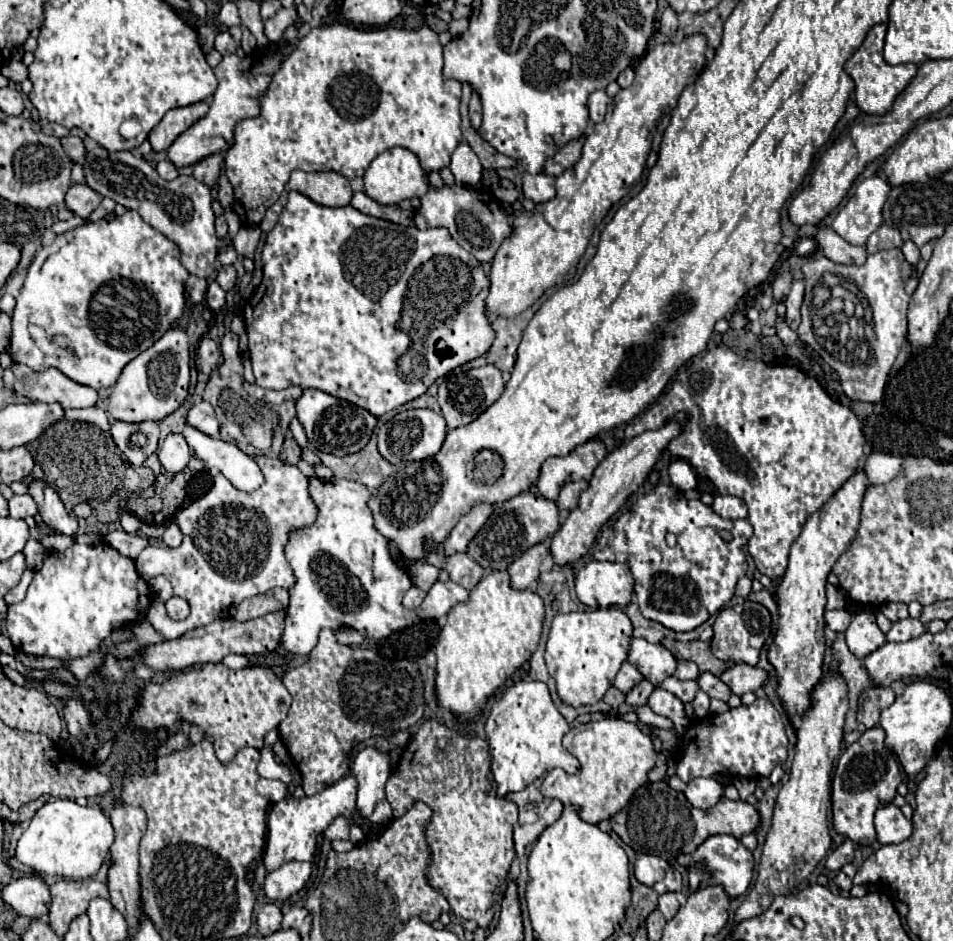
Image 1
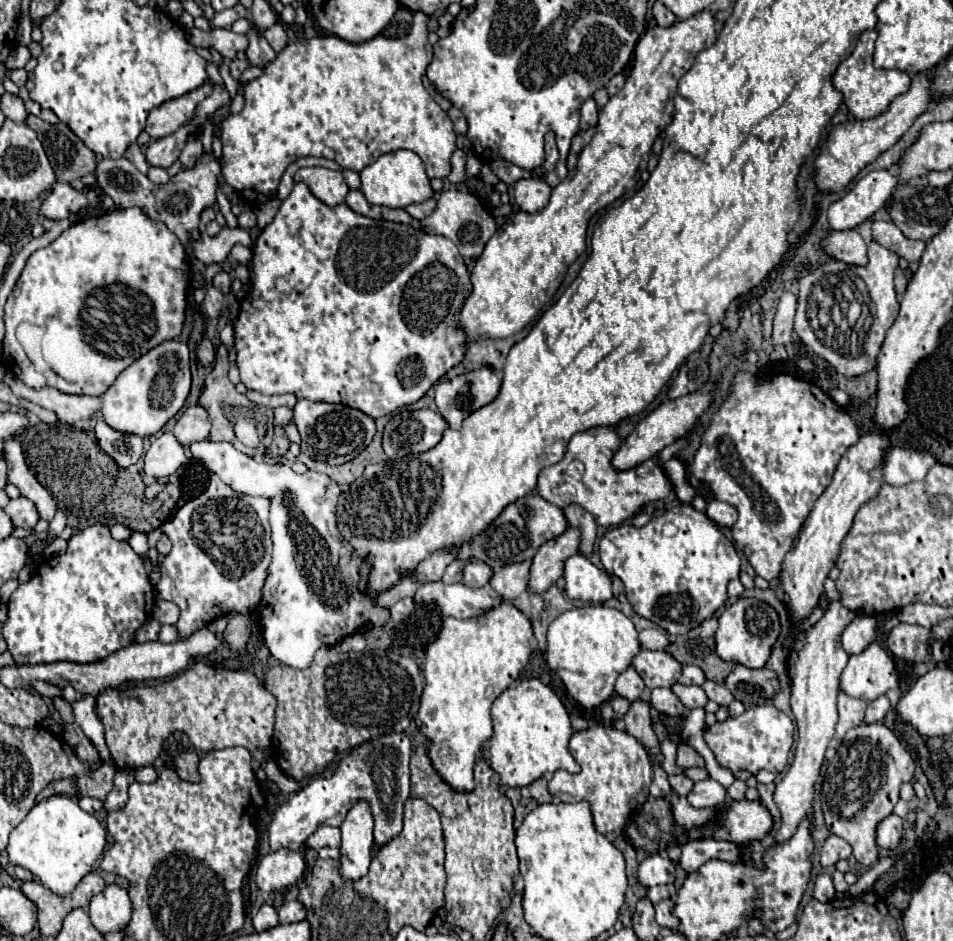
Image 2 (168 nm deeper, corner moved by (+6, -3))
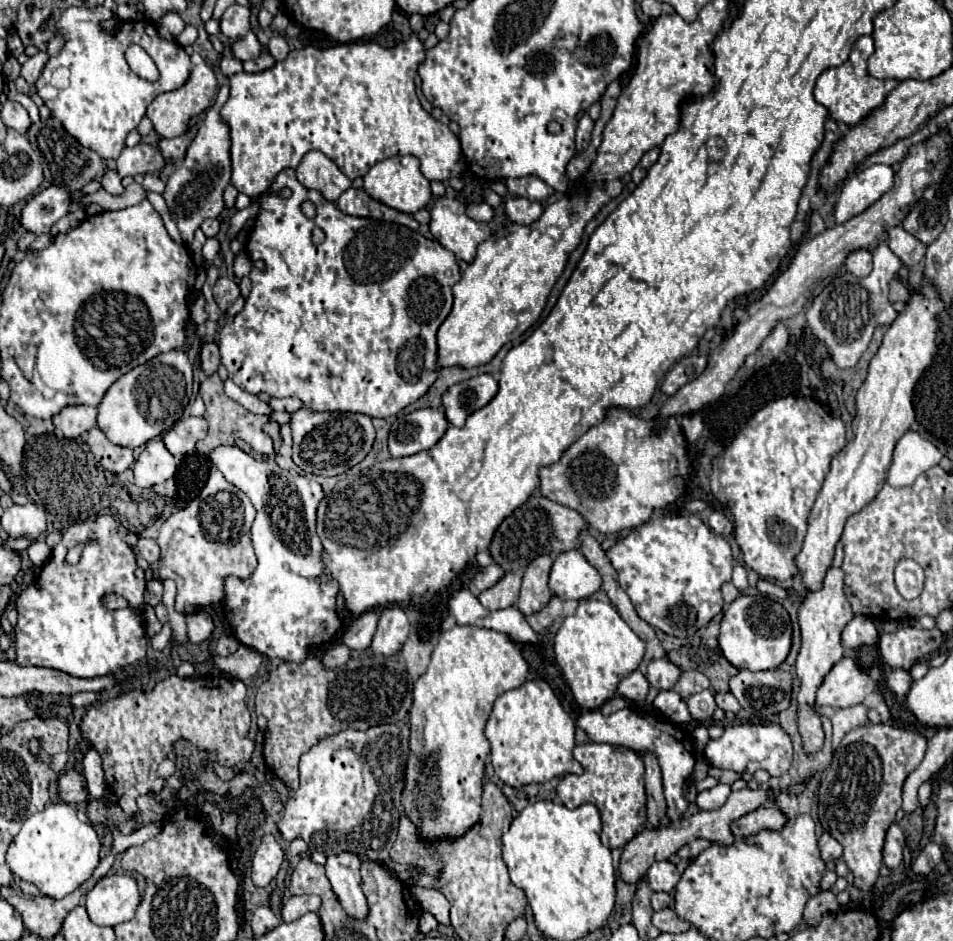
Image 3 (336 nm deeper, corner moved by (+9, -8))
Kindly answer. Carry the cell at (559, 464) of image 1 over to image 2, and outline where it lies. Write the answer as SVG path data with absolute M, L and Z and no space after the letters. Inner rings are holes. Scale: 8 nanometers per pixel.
M591 428L591 430L585 430L585 432L579 432L571 438L569 446L567 446L567 454L561 462L553 464L553 466L547 466L539 472L539 484L537 484L537 492L551 504L563 508L567 506L569 502L575 502L579 506L583 506L585 510L589 510L597 524L601 526L617 526L621 522L625 522L629 516L633 516L641 506L649 504L649 502L655 502L655 500L663 500L669 492L671 492L671 482L667 478L667 474L657 466L657 458L651 458L647 462L643 462L639 468L633 468L633 470L625 470L625 472L619 472L615 468L611 468L611 456L617 452L621 440L615 432L615 428ZM573 460L579 460L585 464L585 472L579 480L571 478L567 474L567 466L573 462ZM559 484L571 484L575 488L573 494L555 494L553 490L559 486Z

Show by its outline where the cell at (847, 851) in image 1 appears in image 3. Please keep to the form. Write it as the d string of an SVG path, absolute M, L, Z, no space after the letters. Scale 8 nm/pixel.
M822 833L820 839L818 839L818 845L820 845L820 853L822 853L822 859L826 863L832 863L836 859L842 857L842 845L828 833Z

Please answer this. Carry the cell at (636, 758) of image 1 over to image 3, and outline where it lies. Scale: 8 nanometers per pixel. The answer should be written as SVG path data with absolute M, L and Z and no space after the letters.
M586 743L574 747L576 761L584 767L582 775L566 775L558 785L558 797L574 809L582 803L592 803L602 813L602 845L608 849L624 847L638 829L646 823L646 793L644 793L644 761L630 749L612 747L606 743Z

